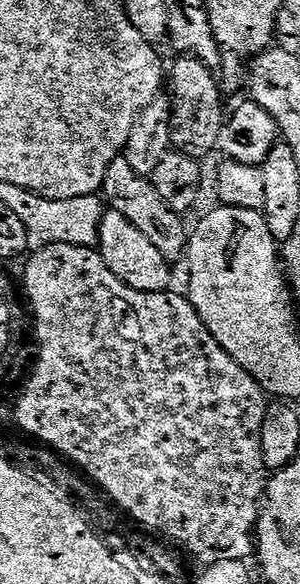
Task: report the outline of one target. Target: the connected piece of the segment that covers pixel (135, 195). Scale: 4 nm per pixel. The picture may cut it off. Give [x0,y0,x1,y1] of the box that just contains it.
[103,159,187,263]

